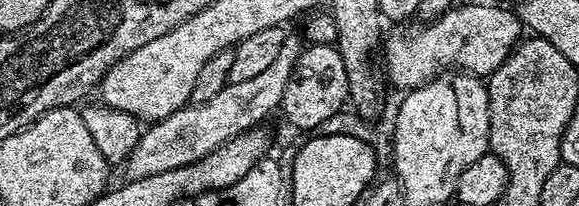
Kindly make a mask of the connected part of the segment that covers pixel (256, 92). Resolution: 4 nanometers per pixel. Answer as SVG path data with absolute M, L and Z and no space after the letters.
M289 34L278 52L277 59L259 77L254 77L251 81L228 82L222 93L214 93L210 101L189 102L182 109L170 113L170 117L153 122L149 126L152 128L149 131L147 128L141 134L138 145L126 161L127 178L145 179L154 177L154 173L166 173L170 169L185 167L206 157L211 151L244 131L261 126L264 120L260 119L266 118L272 110L275 112L279 108L301 50L302 39L300 43L298 36Z

